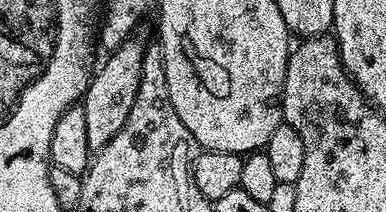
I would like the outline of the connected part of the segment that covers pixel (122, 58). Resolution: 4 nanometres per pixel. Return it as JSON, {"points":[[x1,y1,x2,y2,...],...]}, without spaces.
{"points":[[138,36,126,38,111,49,114,51,107,56,106,63,102,67,99,65,96,73,91,77,80,103,86,117,86,134,90,151,97,152,104,149,112,140,112,136,116,136,116,132,124,128,124,120,128,120,128,112,132,112,132,104,136,104,136,92,140,88,142,75,142,61,147,49,147,43,142,43]]}

